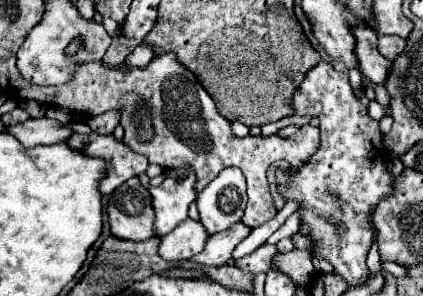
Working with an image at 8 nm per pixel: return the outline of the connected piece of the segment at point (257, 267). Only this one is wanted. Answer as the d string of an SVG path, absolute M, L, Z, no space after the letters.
M265 243L257 251L253 251L247 257L235 261L235 265L241 267L241 269L245 269L245 271L249 271L249 273L253 273L253 275L257 275L261 271L269 271L271 269L271 257L275 253L277 253L277 249L273 245Z

